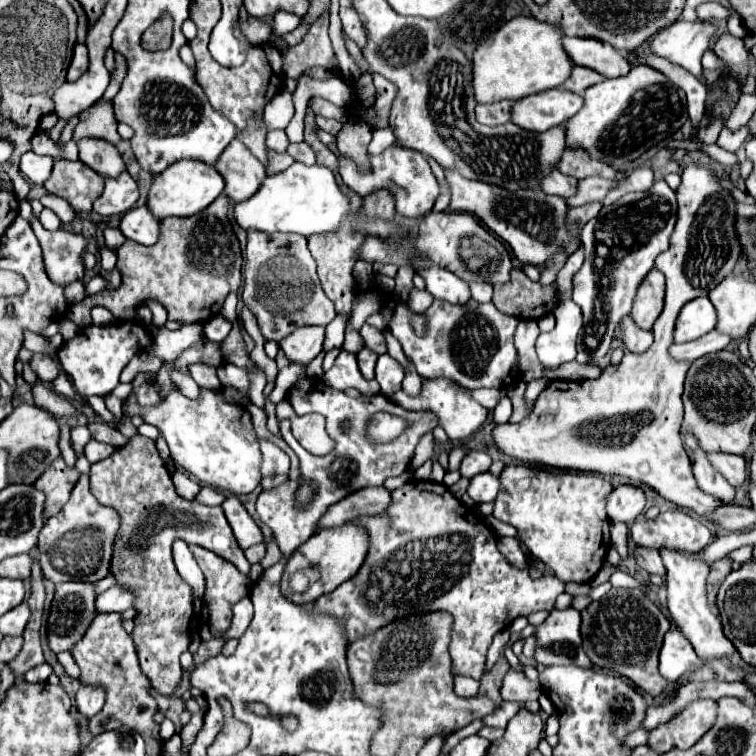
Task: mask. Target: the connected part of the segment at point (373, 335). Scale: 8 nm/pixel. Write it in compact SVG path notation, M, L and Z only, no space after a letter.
M364 324L364 326L360 328L360 336L362 336L362 340L364 340L364 346L370 348L372 352L376 352L376 354L384 354L384 352L386 352L384 336L382 336L382 332L380 332L378 328Z

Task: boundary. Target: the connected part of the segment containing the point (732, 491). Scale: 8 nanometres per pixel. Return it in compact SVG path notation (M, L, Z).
M684 434L684 446L694 450L694 478L698 482L698 488L702 488L702 492L714 496L718 502L728 504L734 500L736 496L736 488L730 486L706 460L704 450L698 446L696 438L692 434Z

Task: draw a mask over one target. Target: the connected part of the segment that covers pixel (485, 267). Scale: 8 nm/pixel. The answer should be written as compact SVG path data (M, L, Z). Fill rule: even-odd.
M430 212L420 222L416 248L426 252L430 260L442 264L464 282L488 282L504 284L510 280L512 260L506 246L492 236L472 214L468 212Z

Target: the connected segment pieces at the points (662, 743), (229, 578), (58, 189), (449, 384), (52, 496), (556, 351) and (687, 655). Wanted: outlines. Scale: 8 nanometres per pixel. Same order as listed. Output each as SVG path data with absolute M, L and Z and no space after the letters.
M710 698L694 700L682 708L672 720L656 726L648 734L648 744L658 754L664 754L672 748L688 750L694 746L714 724L716 702Z
M190 546L190 552L194 554L200 570L204 572L206 578L206 592L204 592L204 612L202 618L206 620L206 626L214 638L222 638L224 632L230 628L232 622L232 606L250 594L250 580L242 576L242 572L228 560L220 558L218 554L202 548L202 546Z
M54 160L54 168L50 178L44 182L44 188L54 194L64 198L74 214L80 212L90 212L94 200L102 194L104 190L104 180L94 172L92 168L86 168L80 160L70 162L70 160Z
M424 380L420 396L412 398L412 396L408 396L408 394L404 394L400 390L392 400L396 404L400 404L402 408L406 408L406 410L432 410L438 416L438 422L446 430L446 434L448 434L450 440L470 438L484 424L484 420L488 416L488 410L484 406L480 406L470 394L466 394L452 380Z
M56 458L48 466L48 470L36 480L34 486L46 494L46 504L44 504L44 514L42 514L44 520L48 520L50 516L62 510L76 482L78 482L76 468L68 468L62 458Z
M572 300L560 302L554 316L556 328L536 340L536 354L544 368L558 368L576 358L576 336L582 328L582 310Z
M672 624L664 636L658 662L660 662L660 674L668 682L676 682L686 670L702 664L694 652L690 640L686 640L686 636L682 636L682 630L676 624Z

